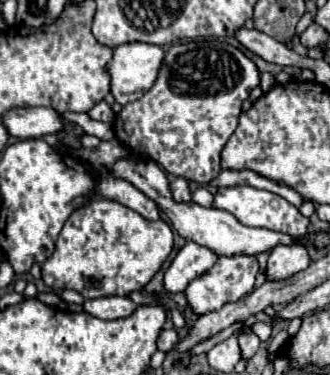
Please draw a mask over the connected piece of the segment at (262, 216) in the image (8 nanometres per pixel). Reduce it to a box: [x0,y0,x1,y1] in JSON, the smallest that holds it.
[213,185,309,237]

